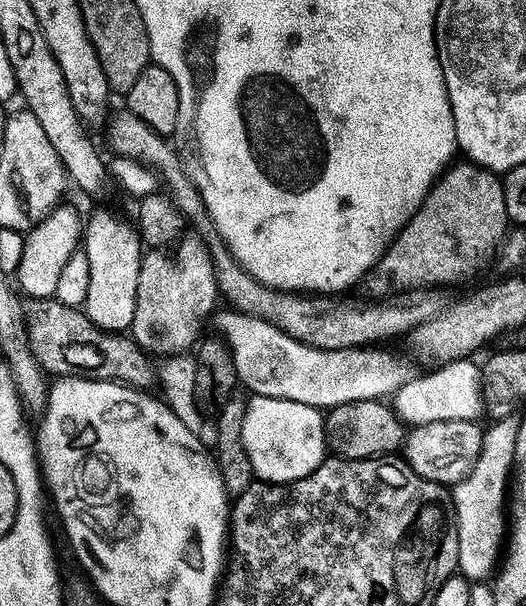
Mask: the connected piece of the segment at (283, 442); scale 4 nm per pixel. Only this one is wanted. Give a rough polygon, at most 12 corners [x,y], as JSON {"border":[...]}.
{"border":[[247,399],[242,440],[262,482],[310,476],[329,449],[317,407]]}

